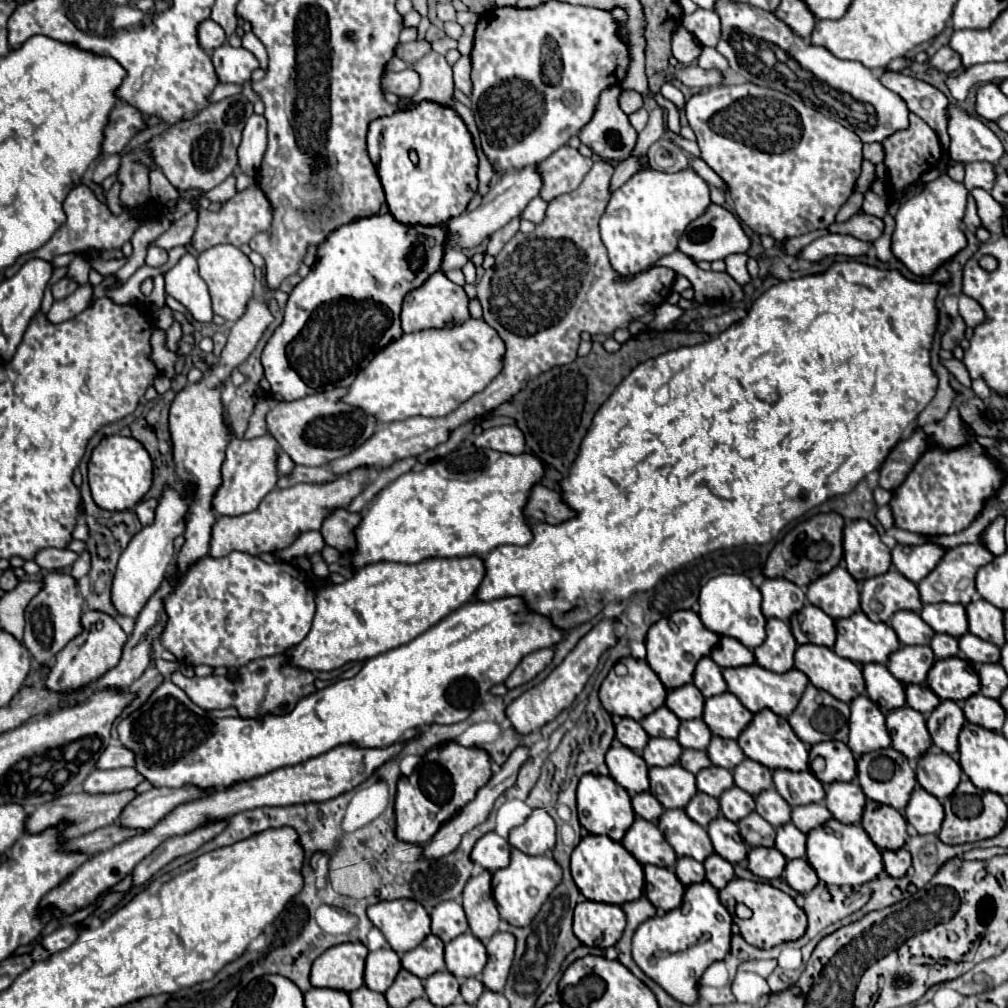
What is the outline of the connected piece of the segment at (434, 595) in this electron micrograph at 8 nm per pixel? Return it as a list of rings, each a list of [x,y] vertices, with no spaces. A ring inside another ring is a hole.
[[[470,556],[470,558],[428,558],[420,564],[394,564],[394,562],[378,562],[372,566],[362,568],[352,578],[348,578],[342,584],[334,586],[322,586],[316,590],[316,616],[312,630],[308,636],[288,648],[284,654],[288,658],[286,664],[296,666],[300,670],[310,672],[330,672],[336,670],[348,662],[368,660],[376,654],[382,654],[386,650],[392,650],[396,646],[402,646],[404,642],[410,642],[436,622],[440,622],[444,616],[466,604],[466,600],[472,600],[472,590],[477,590],[485,568],[482,558]]]

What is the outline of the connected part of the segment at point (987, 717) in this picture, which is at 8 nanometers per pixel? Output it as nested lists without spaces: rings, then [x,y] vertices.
[[[972,694],[972,698],[966,698],[962,710],[968,722],[994,732],[1000,732],[1006,720],[1006,712],[1000,702],[994,698],[984,698],[984,694]]]

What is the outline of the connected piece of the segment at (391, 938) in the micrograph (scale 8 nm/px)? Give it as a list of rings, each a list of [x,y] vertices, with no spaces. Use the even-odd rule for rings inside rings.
[[[384,900],[368,908],[368,918],[396,954],[414,950],[430,934],[430,916],[412,900]]]

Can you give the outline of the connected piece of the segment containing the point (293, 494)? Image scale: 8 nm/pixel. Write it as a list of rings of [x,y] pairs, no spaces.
[[[358,466],[346,474],[340,474],[334,482],[324,484],[296,484],[292,488],[276,488],[266,494],[260,506],[248,514],[236,518],[218,518],[212,526],[210,556],[220,558],[232,550],[258,556],[262,552],[276,552],[288,548],[302,532],[320,530],[324,518],[328,518],[336,508],[346,508],[366,486],[372,468]]]

